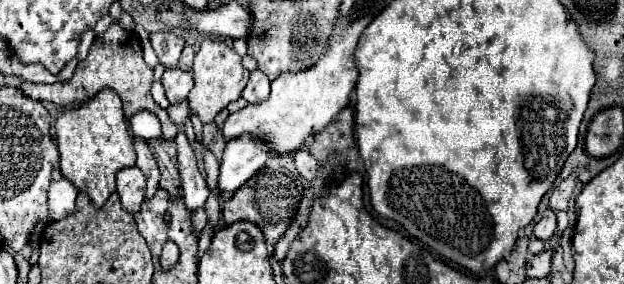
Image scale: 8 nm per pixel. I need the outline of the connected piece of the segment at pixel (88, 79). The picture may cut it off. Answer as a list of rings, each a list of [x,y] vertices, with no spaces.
[[[111,23],[111,27],[103,35],[95,37],[87,59],[77,65],[77,69],[75,69],[75,73],[69,81],[53,83],[53,85],[37,85],[37,83],[27,83],[25,81],[21,85],[21,89],[31,99],[51,101],[51,103],[61,105],[61,107],[65,107],[69,103],[83,103],[85,99],[91,99],[101,89],[113,89],[121,97],[127,117],[131,117],[133,113],[137,113],[141,109],[147,109],[147,111],[151,111],[153,115],[159,117],[161,129],[163,129],[163,139],[171,139],[177,133],[177,127],[175,127],[175,123],[171,123],[167,111],[161,109],[153,101],[151,83],[153,83],[153,69],[147,67],[147,63],[143,59],[143,49],[141,49],[141,43],[139,43],[137,35],[133,31],[129,33],[129,31],[121,29],[119,23]]]

